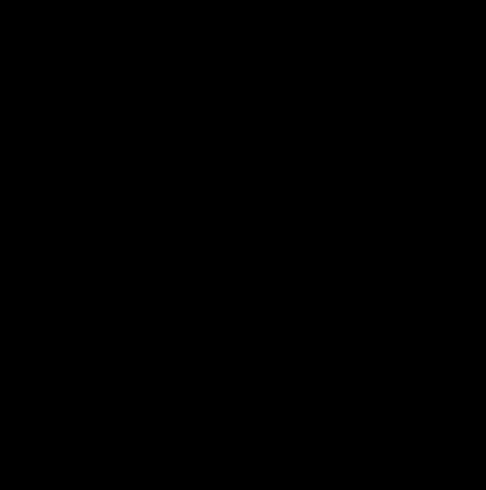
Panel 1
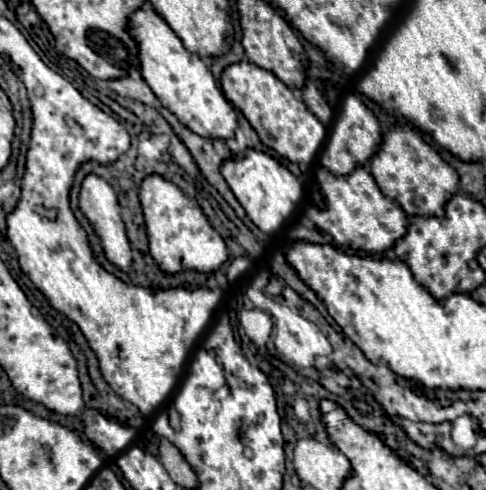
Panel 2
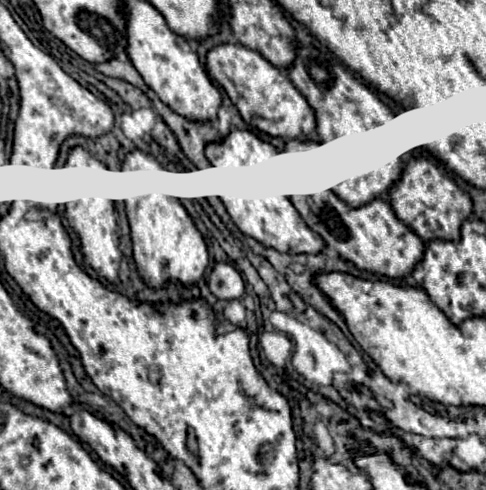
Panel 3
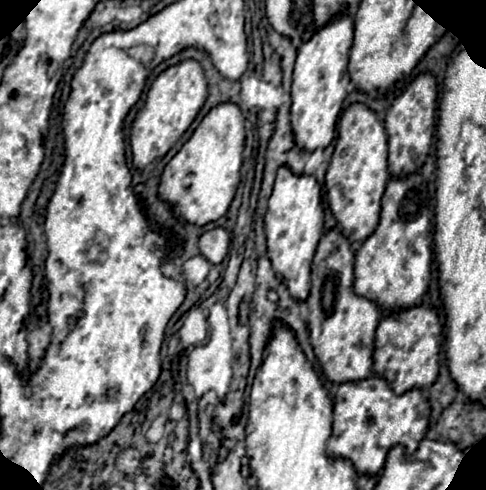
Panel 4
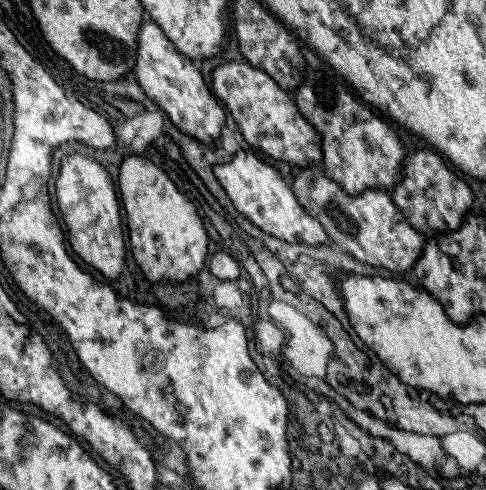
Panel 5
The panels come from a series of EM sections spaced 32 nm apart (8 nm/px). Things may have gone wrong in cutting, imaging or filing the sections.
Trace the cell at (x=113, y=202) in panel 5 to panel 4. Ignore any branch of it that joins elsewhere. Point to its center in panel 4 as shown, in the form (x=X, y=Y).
(x=177, y=94)

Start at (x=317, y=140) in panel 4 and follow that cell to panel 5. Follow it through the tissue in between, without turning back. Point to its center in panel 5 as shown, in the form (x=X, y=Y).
(x=173, y=82)

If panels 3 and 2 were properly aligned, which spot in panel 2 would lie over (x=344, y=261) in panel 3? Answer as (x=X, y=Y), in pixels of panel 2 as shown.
(x=323, y=235)

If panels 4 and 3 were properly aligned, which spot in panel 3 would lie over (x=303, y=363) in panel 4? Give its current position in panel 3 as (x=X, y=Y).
(x=372, y=288)

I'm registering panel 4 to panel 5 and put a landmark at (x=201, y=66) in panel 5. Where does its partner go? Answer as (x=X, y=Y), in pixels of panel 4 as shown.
(x=349, y=95)

